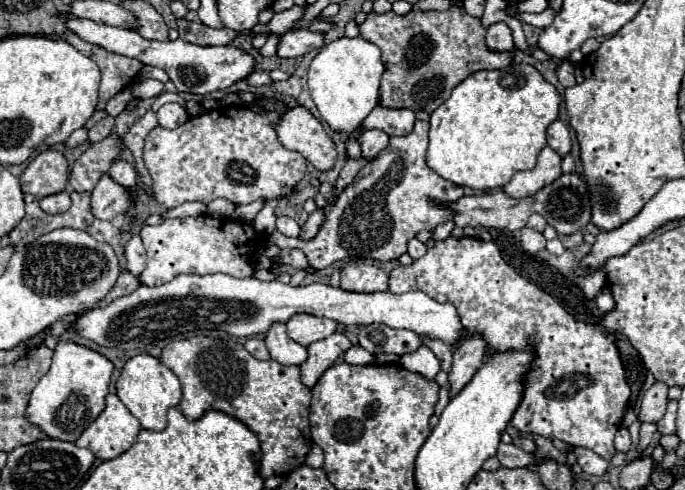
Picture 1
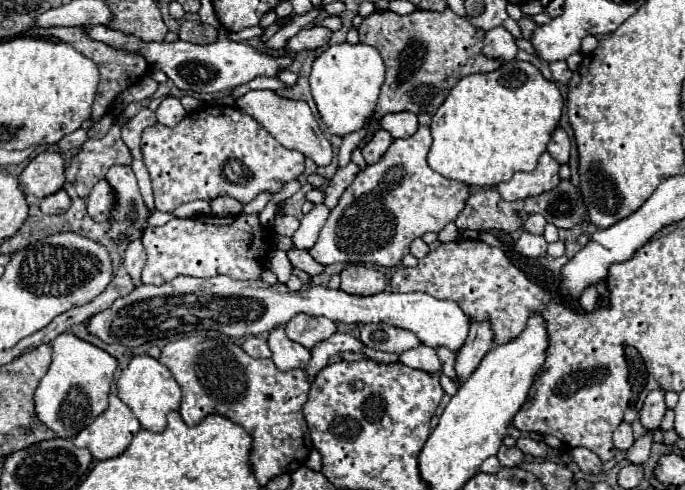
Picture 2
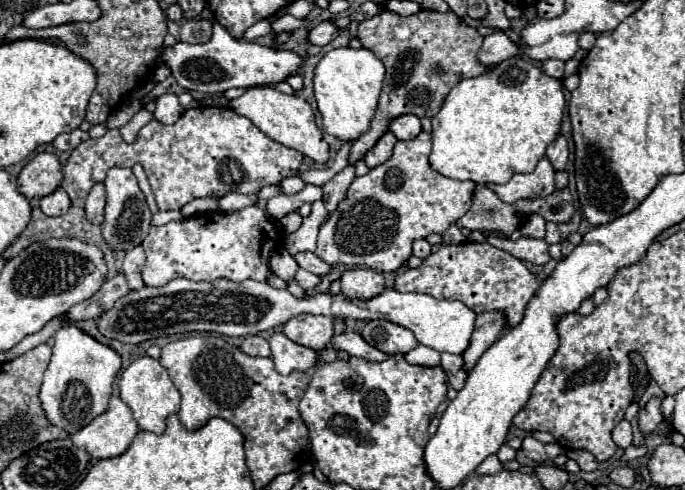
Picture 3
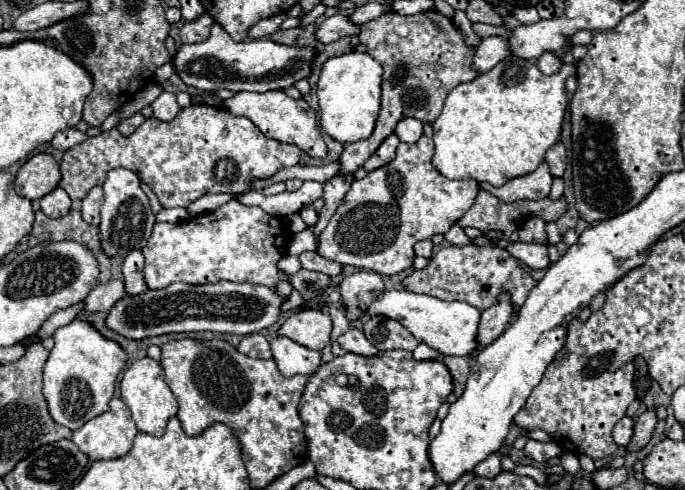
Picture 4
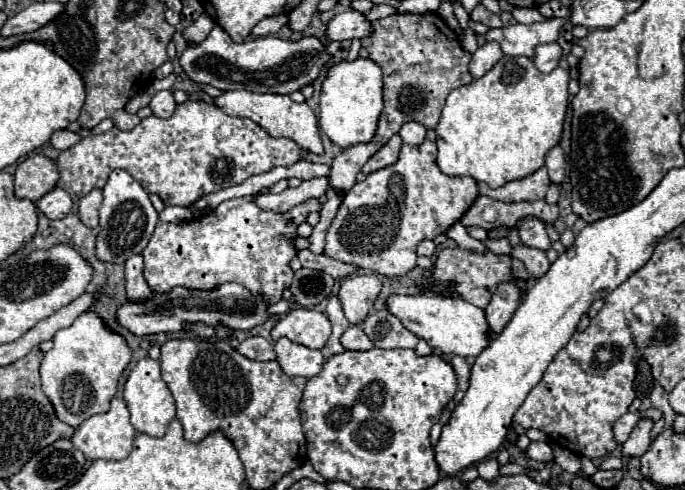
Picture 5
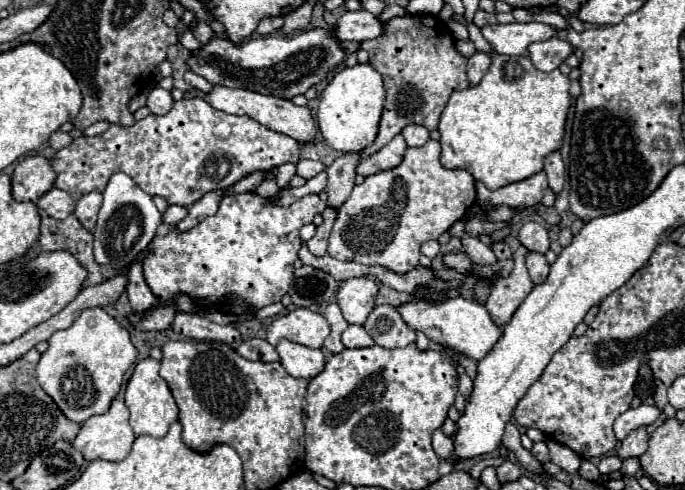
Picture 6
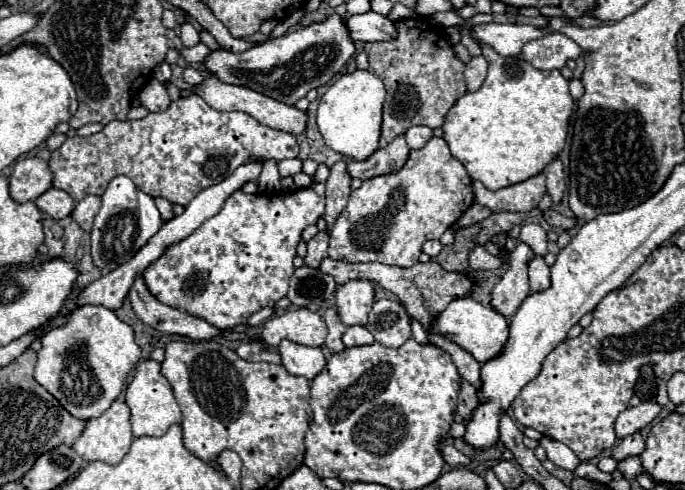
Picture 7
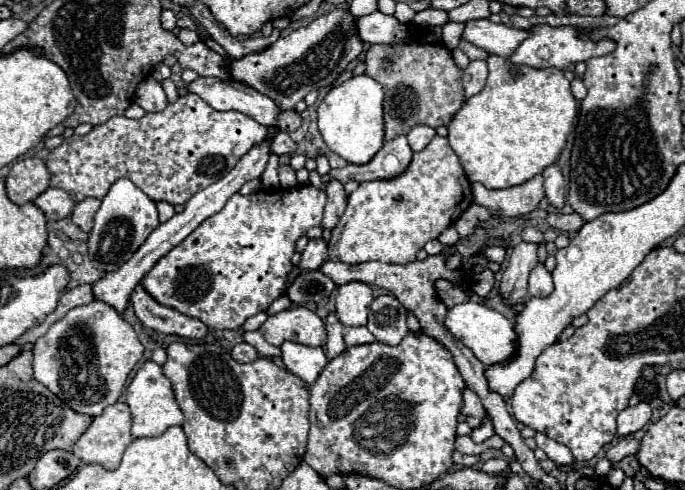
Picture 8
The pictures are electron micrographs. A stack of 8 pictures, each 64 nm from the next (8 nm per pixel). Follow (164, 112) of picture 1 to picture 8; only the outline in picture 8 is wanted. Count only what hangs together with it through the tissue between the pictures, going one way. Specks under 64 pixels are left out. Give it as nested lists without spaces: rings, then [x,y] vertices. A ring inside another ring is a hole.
[[[148,76],[146,80],[142,80],[136,88],[136,96],[134,102],[138,106],[142,106],[146,112],[160,112],[166,108],[166,94],[162,90],[162,84],[158,80],[154,80],[152,76]]]

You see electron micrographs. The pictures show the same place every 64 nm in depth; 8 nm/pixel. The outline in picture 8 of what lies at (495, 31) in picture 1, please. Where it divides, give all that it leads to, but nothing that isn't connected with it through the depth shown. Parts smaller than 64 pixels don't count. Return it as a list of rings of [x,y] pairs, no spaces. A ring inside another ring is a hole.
[[[474,60],[474,62],[470,62],[468,68],[464,70],[464,76],[462,76],[462,84],[464,84],[464,98],[468,100],[470,96],[478,94],[478,92],[484,88],[486,78],[488,78],[486,62],[484,62],[484,60]]]

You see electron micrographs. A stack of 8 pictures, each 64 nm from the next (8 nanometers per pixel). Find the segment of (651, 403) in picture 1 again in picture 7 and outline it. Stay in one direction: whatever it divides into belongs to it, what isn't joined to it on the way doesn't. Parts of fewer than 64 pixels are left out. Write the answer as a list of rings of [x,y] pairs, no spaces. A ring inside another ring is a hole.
[[[630,434],[618,440],[618,444],[612,448],[612,458],[624,460],[628,456],[638,456],[642,450],[644,450],[644,438],[640,434]]]

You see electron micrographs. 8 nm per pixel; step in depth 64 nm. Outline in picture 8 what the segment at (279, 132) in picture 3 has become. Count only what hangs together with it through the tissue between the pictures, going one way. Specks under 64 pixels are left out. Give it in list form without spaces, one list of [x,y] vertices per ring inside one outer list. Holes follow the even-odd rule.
[[[196,78],[194,82],[188,84],[188,90],[198,94],[206,104],[210,104],[214,110],[220,110],[220,112],[226,112],[226,110],[236,110],[236,112],[242,112],[250,118],[254,118],[258,124],[264,124],[264,126],[280,126],[284,132],[294,132],[300,122],[302,122],[302,116],[294,110],[290,112],[282,112],[268,96],[256,92],[254,88],[242,84],[242,82],[226,82],[226,80],[220,80],[220,78]]]

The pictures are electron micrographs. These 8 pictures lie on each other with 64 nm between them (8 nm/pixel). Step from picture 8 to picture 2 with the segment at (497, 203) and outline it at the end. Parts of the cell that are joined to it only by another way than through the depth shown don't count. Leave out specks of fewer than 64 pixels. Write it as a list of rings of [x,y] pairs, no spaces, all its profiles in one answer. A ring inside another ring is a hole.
[[[544,152],[538,160],[536,170],[516,172],[508,182],[498,184],[496,190],[508,202],[522,200],[528,196],[540,196],[540,194],[556,188],[556,184],[560,184],[558,168],[560,168],[560,164],[548,152]]]

